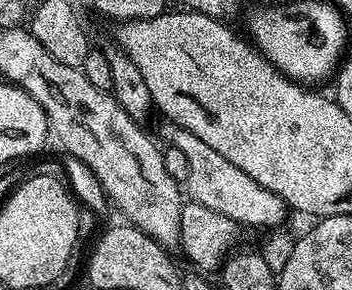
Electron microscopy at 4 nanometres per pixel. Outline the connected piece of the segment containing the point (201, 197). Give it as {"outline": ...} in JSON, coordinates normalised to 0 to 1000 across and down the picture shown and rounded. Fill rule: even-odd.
{"outline":[[[466,414],[457,417],[449,476],[457,493],[500,503],[528,538],[528,579],[534,583],[534,624],[528,669],[537,686],[585,717],[608,717],[631,731],[631,745],[653,745],[676,772],[705,779],[750,779],[747,786],[795,786],[810,776],[807,748],[824,738],[821,714],[807,707],[804,690],[778,676],[767,648],[744,648],[733,621],[710,621],[676,566],[653,566],[642,538],[608,524],[597,497],[574,497],[563,469],[514,448],[506,428]]]}

